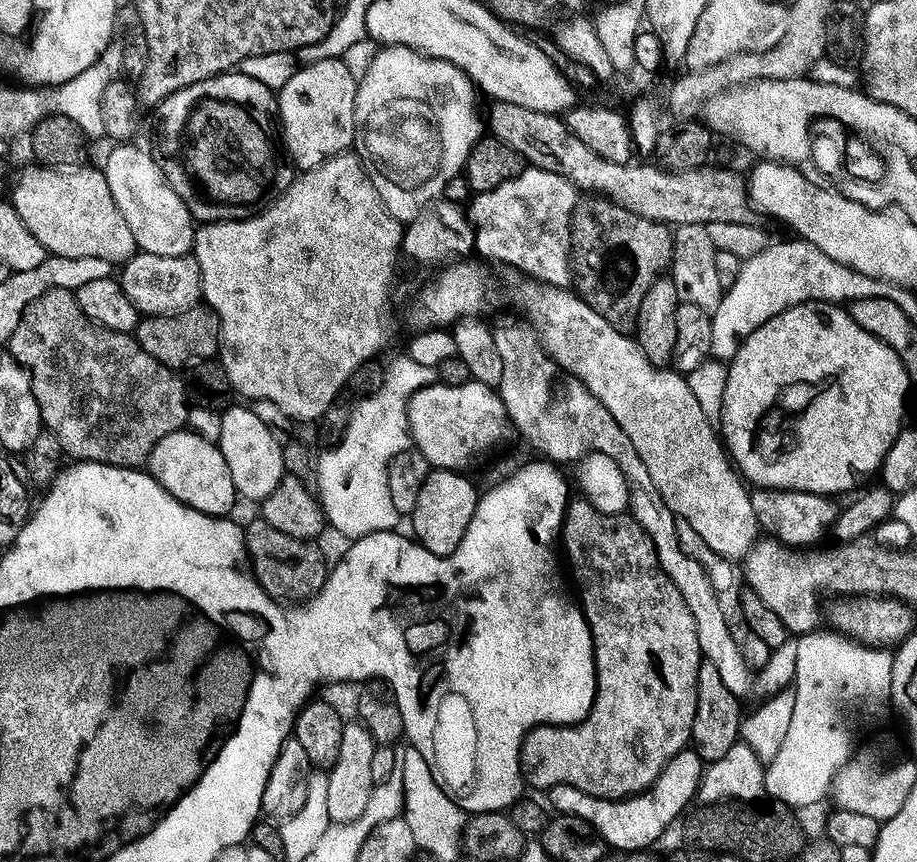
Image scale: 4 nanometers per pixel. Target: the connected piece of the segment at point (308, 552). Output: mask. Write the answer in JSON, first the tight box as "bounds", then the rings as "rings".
{"bounds":[244,518,330,602],"rings":[[[262,518],[244,528],[244,541],[248,547],[248,558],[256,581],[268,591],[269,596],[284,602],[304,602],[319,592],[328,577],[330,566],[324,561],[322,550],[312,540],[290,538],[270,526]]]}

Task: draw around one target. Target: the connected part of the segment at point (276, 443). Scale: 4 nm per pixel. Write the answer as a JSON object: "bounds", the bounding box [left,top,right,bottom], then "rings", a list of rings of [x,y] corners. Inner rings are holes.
{"bounds":[220,407,286,502],"rings":[[[251,407],[223,409],[220,417],[220,438],[222,458],[226,458],[226,466],[230,469],[230,478],[234,478],[237,497],[255,502],[263,502],[274,492],[278,482],[286,475],[283,466],[282,441],[270,434],[270,429],[252,413]]]}

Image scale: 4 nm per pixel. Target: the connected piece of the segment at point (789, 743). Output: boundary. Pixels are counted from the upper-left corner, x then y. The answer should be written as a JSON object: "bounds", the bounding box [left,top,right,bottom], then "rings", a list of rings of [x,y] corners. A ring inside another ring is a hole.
{"bounds":[753,630,893,808],"rings":[[[817,630],[799,637],[789,636],[786,642],[769,653],[766,666],[759,669],[753,679],[753,693],[760,695],[760,698],[769,698],[791,686],[795,692],[794,711],[787,735],[775,758],[765,767],[764,791],[769,797],[796,808],[812,806],[827,799],[834,777],[855,749],[854,736],[860,728],[860,722],[874,723],[891,703],[893,655],[887,649],[859,644],[841,637],[839,633],[828,634],[824,631]]]}

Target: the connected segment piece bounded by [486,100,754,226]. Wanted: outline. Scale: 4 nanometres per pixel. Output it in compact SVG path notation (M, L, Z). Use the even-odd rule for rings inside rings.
M495 101L493 108L486 112L486 128L497 140L506 142L518 154L522 154L525 161L533 168L550 170L554 174L562 174L581 193L605 196L613 200L618 206L626 206L626 210L634 210L634 214L642 214L642 218L656 220L660 224L675 226L677 224L706 224L710 222L738 222L739 224L750 224L754 220L754 209L752 201L748 198L748 186L743 175L736 172L727 172L720 168L711 172L711 167L705 166L686 170L685 172L670 172L655 163L636 164L629 162L619 164L602 158L600 154L594 154L582 138L575 136L567 123L559 115L542 110L529 110L526 106L514 106L514 102Z

